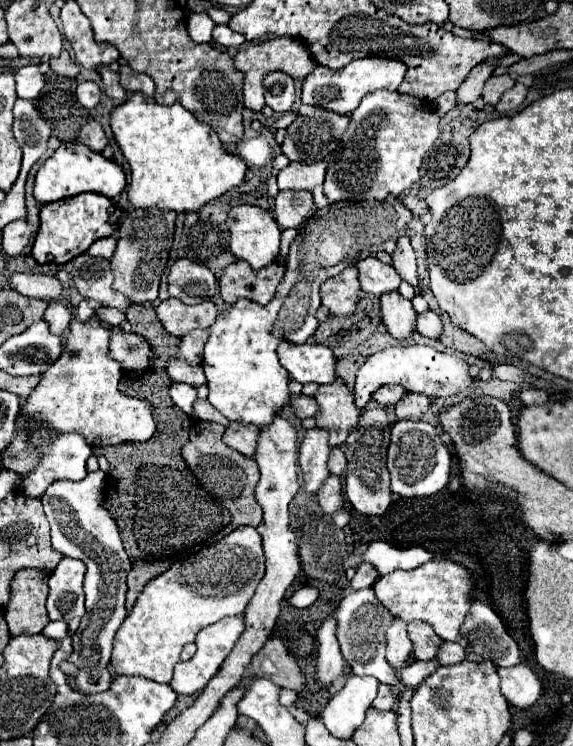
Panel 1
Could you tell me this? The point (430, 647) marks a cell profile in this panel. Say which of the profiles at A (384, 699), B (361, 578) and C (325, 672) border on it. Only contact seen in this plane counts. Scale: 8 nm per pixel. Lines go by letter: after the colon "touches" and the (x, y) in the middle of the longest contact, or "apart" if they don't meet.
A: apart
B: touches (422, 660)
C: apart

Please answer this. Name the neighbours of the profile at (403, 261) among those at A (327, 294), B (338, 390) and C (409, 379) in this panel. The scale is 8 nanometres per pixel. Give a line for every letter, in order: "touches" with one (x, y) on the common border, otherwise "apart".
A: apart
B: apart
C: apart

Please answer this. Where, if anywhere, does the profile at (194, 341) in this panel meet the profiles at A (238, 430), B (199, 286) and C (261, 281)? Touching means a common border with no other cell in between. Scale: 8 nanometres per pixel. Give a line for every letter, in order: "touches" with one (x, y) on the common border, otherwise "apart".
A: apart
B: apart
C: apart

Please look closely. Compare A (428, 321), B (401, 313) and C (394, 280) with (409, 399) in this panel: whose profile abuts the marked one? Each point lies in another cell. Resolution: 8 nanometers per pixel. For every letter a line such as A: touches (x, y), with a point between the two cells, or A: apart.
A: apart
B: apart
C: apart

